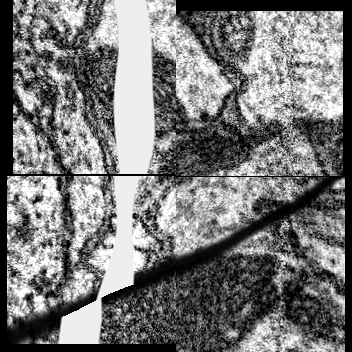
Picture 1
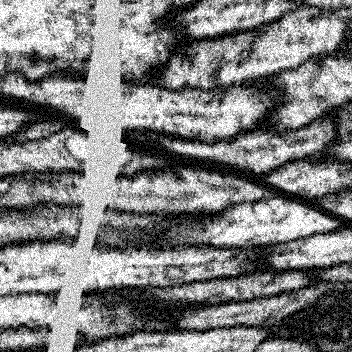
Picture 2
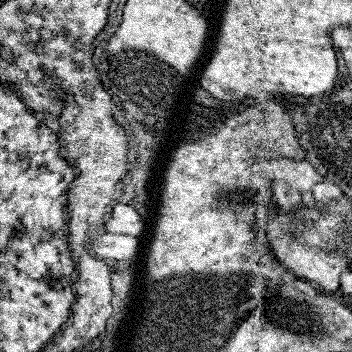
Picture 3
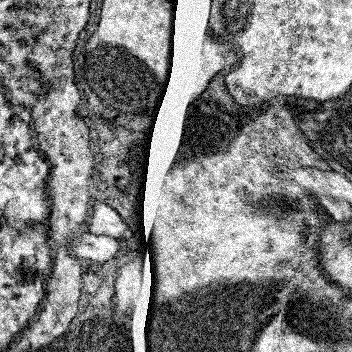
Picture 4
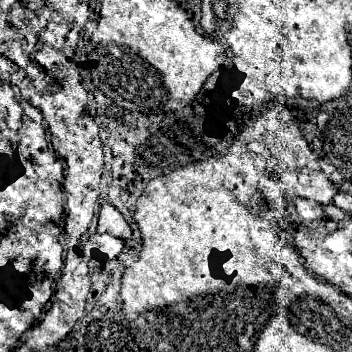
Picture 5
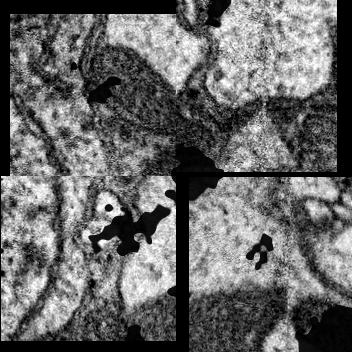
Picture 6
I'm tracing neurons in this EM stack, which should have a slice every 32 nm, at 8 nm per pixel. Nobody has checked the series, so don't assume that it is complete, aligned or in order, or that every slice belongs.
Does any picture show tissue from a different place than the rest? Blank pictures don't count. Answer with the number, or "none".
2

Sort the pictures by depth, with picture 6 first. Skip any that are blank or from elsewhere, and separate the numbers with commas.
6, 5, 4, 3, 1

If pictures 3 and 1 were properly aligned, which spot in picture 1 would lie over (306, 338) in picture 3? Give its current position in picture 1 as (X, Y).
(328, 337)

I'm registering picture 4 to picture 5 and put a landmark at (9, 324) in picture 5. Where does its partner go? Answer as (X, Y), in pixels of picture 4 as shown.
(3, 324)

